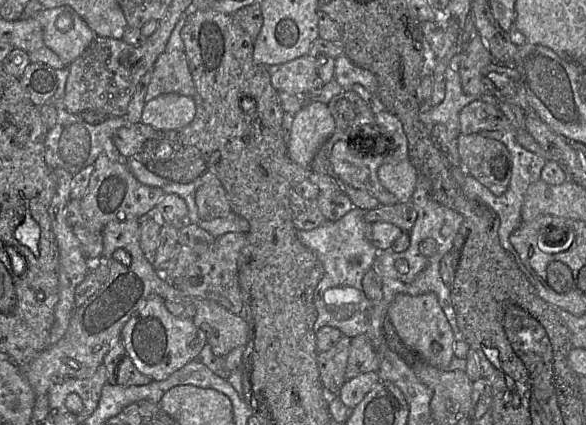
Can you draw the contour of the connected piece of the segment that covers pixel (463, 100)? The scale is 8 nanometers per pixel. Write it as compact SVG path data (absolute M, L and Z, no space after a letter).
M449 66L446 70L444 99L438 105L420 105L420 118L429 127L443 124L447 129L449 139L457 141L460 135L460 111L479 98L463 91L457 69Z

